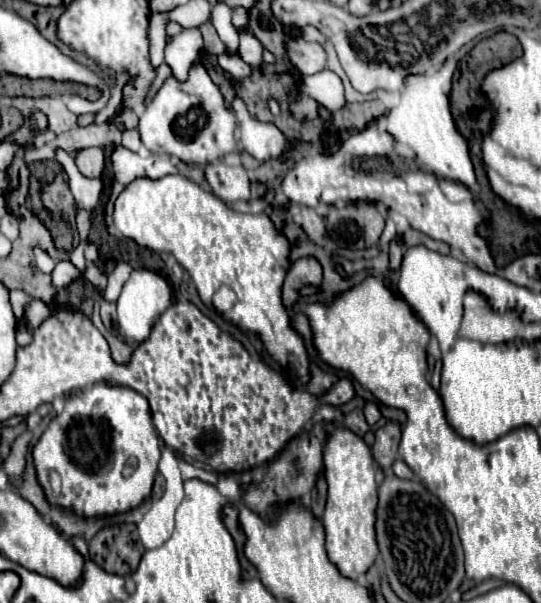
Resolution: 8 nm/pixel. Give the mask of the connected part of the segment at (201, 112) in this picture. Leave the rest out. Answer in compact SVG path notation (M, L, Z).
M195 63L189 71L189 79L185 83L169 77L155 99L145 107L139 117L139 133L141 141L153 153L167 153L183 163L203 167L211 161L223 159L229 153L237 151L235 141L237 119L233 111L227 107L225 97L219 87L211 81L209 73L201 63Z

